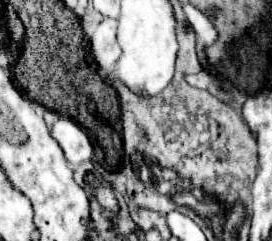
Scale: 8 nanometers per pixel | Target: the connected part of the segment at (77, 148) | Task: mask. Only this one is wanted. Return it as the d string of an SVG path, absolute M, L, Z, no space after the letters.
M60 116L54 122L50 134L60 144L62 152L70 164L76 166L76 164L82 164L82 162L93 159L94 148L88 140L88 136L80 130L80 126L74 120Z

